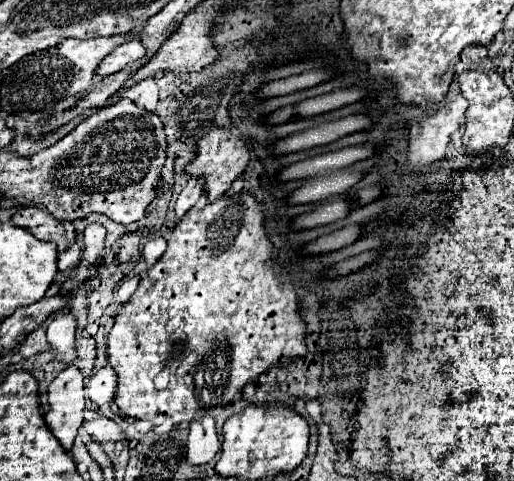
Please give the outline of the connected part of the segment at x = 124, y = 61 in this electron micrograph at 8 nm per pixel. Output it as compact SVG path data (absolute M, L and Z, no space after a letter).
M139 39L127 41L127 43L123 43L123 45L119 45L115 51L111 51L111 55L107 55L107 57L101 61L97 73L99 73L101 77L113 75L113 73L125 69L129 63L143 59L143 55L145 55L145 47L143 47L143 43L141 43Z

